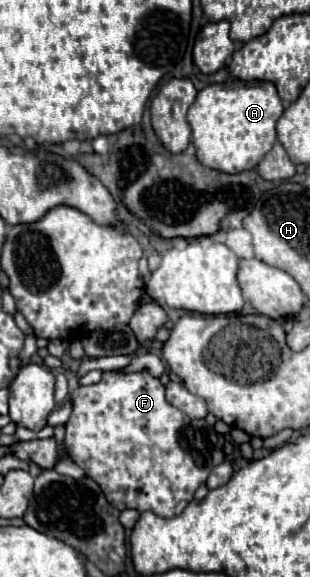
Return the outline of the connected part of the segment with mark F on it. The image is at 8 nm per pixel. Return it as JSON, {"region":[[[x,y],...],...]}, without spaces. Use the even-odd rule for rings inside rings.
{"region":[[[108,370],[102,372],[102,380],[98,384],[90,384],[90,386],[78,386],[76,390],[72,390],[70,394],[70,402],[72,402],[72,414],[70,420],[64,424],[66,426],[66,438],[64,438],[64,448],[70,454],[70,458],[86,472],[88,478],[92,478],[100,490],[104,492],[104,496],[108,498],[108,502],[118,508],[118,510],[126,510],[126,508],[134,508],[138,512],[146,512],[152,510],[156,516],[160,518],[172,518],[182,514],[182,510],[192,502],[194,492],[200,484],[206,482],[208,474],[212,472],[214,466],[218,466],[224,460],[224,436],[218,434],[216,430],[212,430],[206,420],[192,420],[188,414],[184,414],[182,410],[178,410],[176,406],[172,406],[166,400],[166,388],[164,384],[154,378],[148,370],[140,370],[140,372],[116,372],[116,370]]]}

